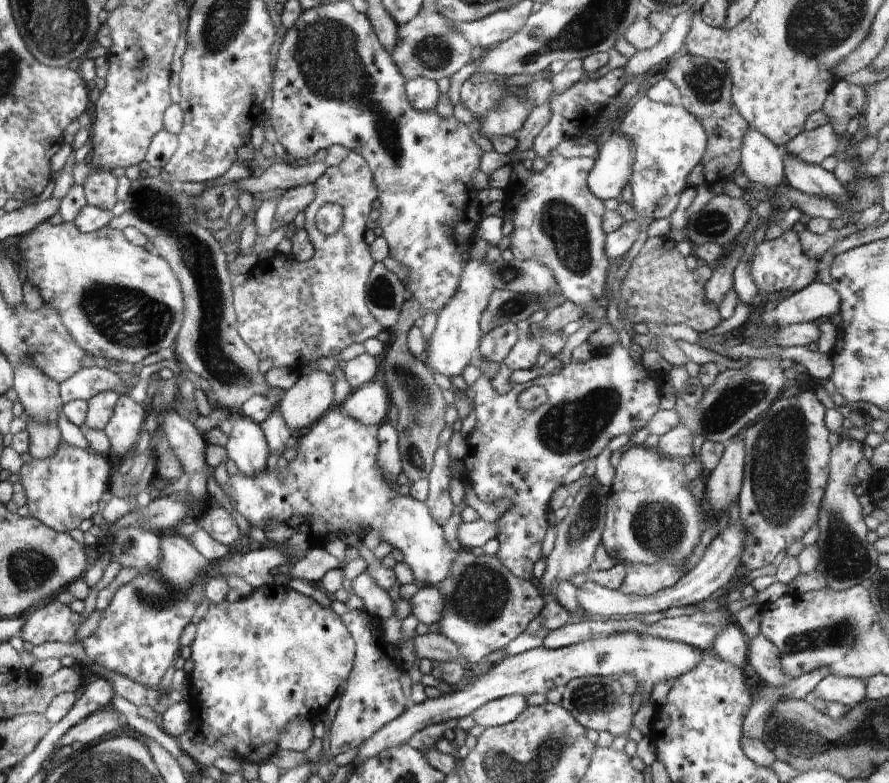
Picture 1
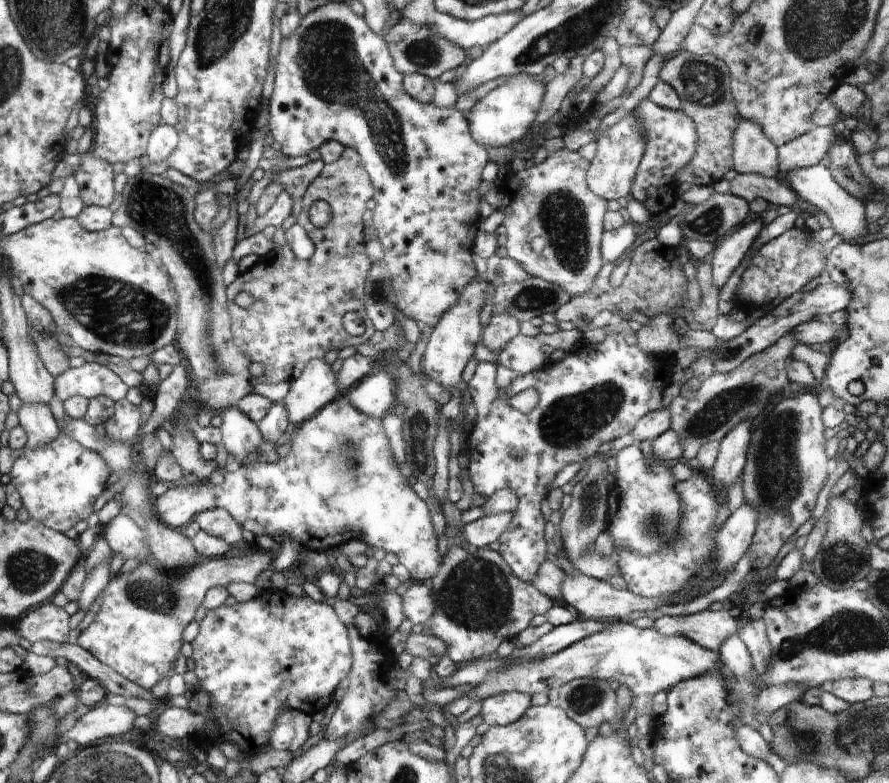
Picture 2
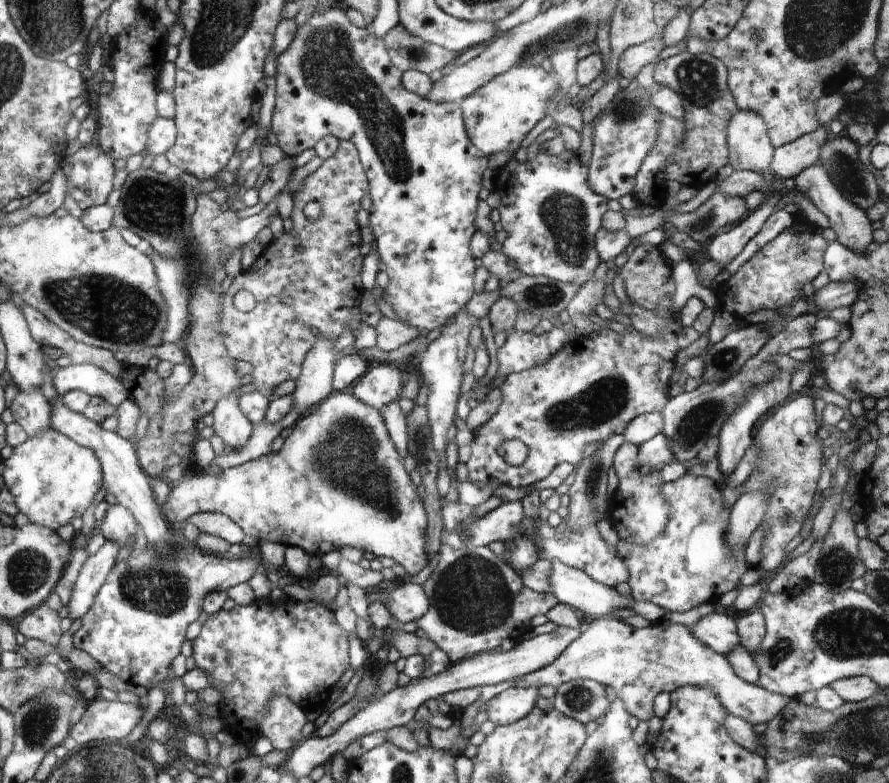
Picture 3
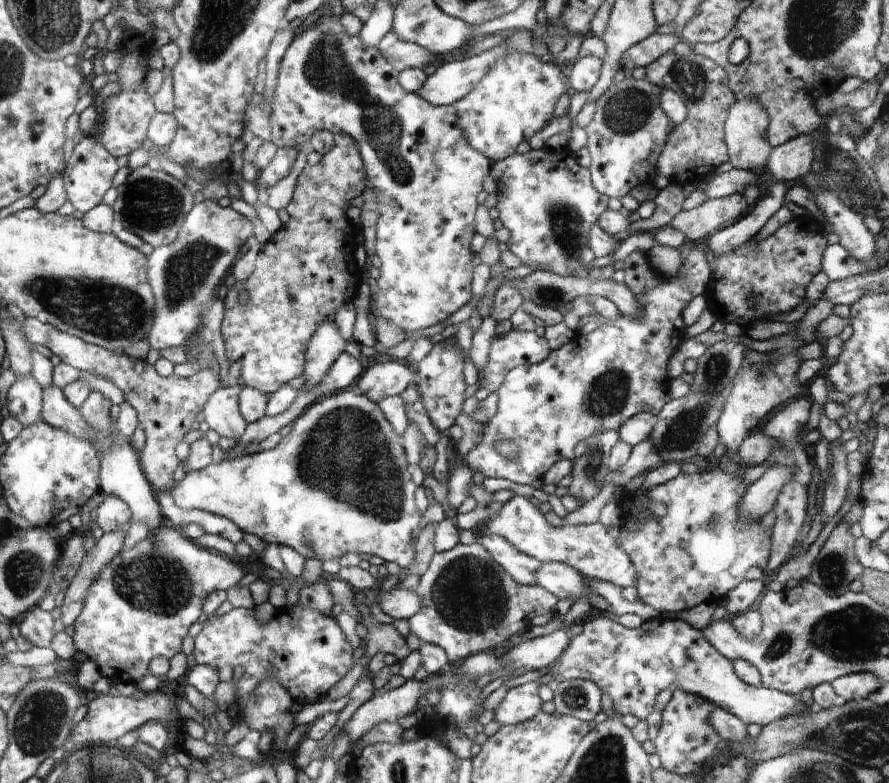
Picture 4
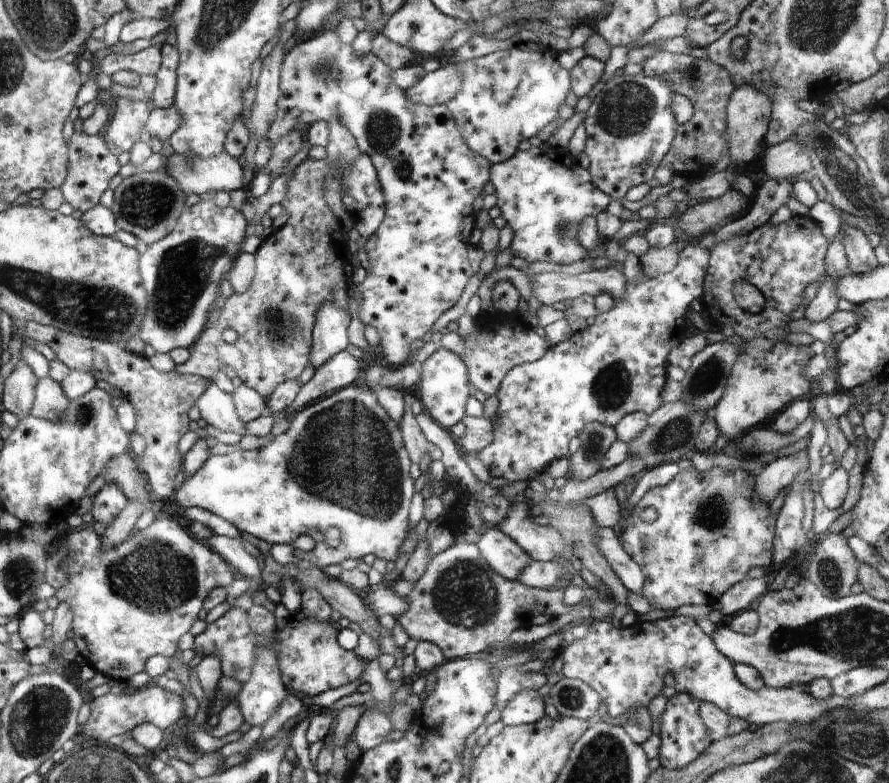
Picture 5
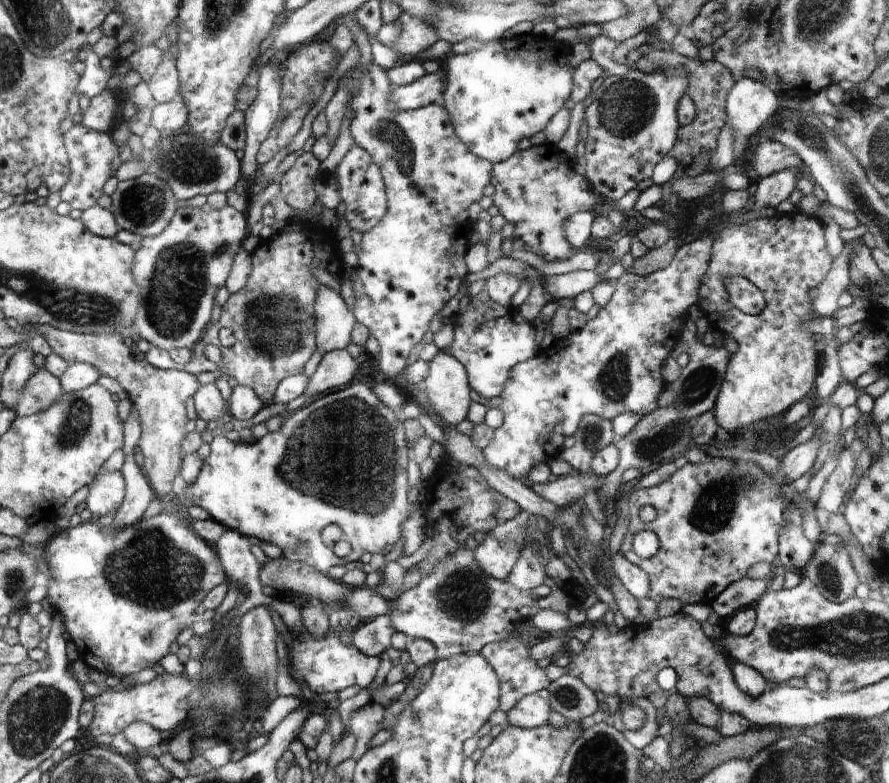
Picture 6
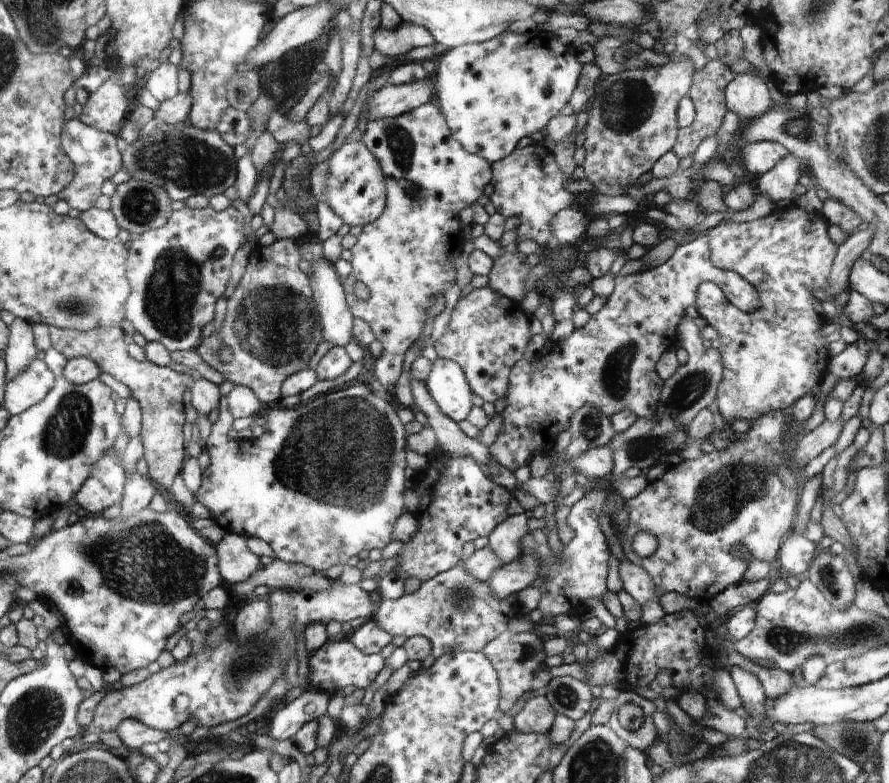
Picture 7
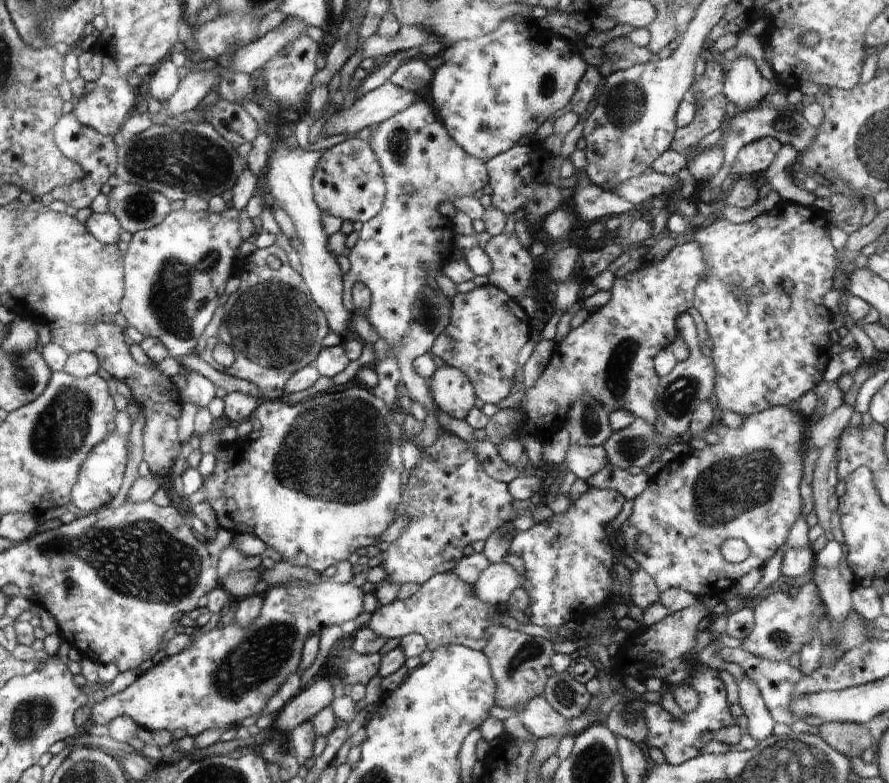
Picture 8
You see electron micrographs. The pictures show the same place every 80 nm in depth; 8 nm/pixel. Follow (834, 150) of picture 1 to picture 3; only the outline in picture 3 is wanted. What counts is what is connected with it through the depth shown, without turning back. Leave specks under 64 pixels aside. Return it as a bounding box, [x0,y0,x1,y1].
[769,125,829,178]

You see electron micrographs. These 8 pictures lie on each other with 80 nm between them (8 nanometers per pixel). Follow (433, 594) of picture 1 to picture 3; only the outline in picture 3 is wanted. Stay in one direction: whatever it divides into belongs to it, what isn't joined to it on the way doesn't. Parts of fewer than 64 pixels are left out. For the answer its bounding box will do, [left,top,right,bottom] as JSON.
[386,582,429,625]

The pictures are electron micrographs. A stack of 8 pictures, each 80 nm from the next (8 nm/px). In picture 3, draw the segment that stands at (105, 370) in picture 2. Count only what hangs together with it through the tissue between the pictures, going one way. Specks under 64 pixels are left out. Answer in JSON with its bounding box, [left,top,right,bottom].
[53,362,128,408]

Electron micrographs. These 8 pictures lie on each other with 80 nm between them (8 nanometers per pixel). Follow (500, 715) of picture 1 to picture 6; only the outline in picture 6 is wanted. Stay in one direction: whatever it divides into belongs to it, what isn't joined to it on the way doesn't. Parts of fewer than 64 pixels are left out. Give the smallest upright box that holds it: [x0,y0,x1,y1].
[508,693,552,730]

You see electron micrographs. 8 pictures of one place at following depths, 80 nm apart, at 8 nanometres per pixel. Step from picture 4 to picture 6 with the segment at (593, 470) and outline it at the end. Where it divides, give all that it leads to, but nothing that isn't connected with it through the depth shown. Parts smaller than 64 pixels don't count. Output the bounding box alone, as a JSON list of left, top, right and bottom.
[555,412,617,474]

